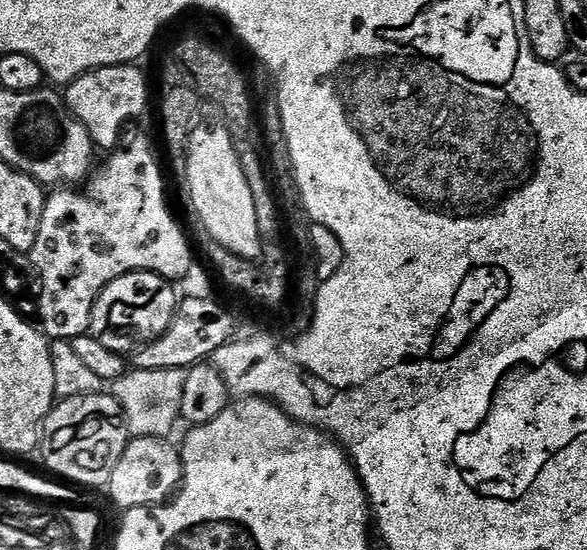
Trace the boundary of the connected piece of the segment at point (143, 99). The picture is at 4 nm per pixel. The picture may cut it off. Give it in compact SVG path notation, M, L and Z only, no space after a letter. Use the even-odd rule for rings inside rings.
M136 64L103 66L78 76L63 87L63 105L88 130L92 145L101 151L117 149L122 142L120 133L124 125L142 117L148 110L148 78L138 67Z

